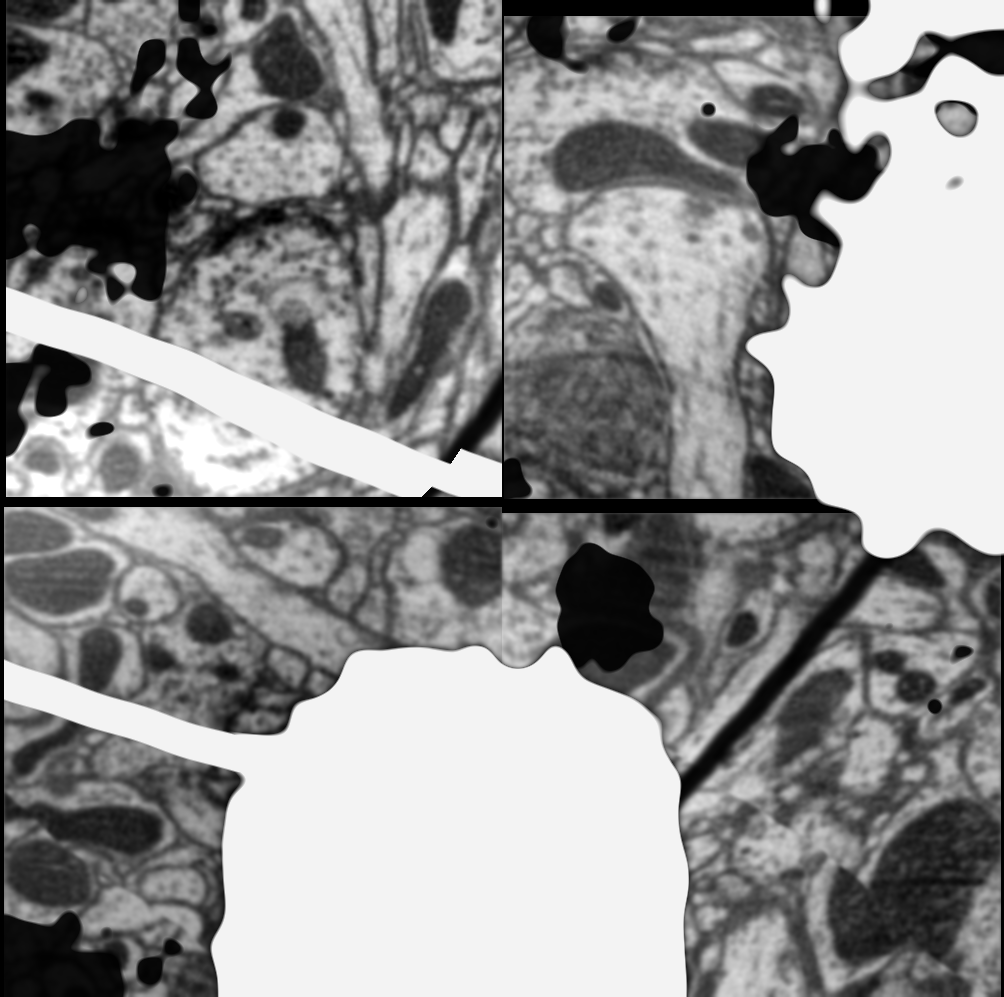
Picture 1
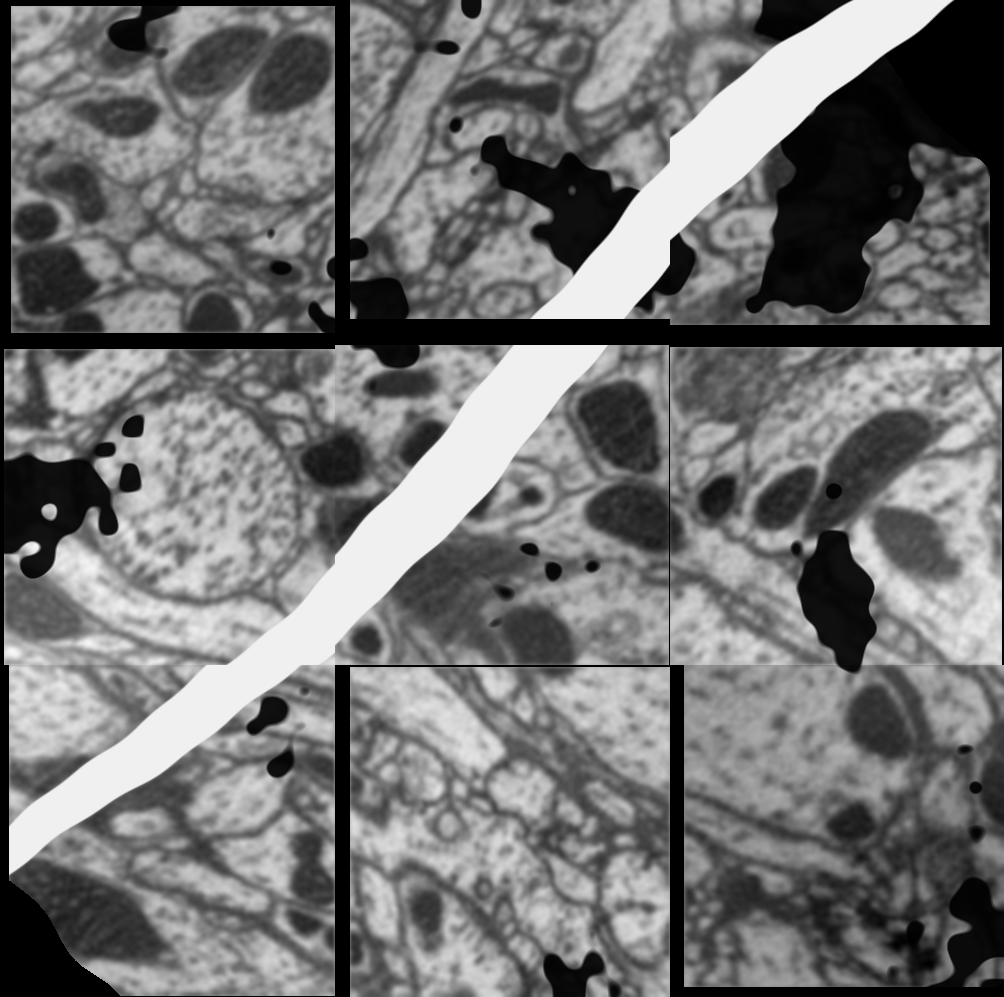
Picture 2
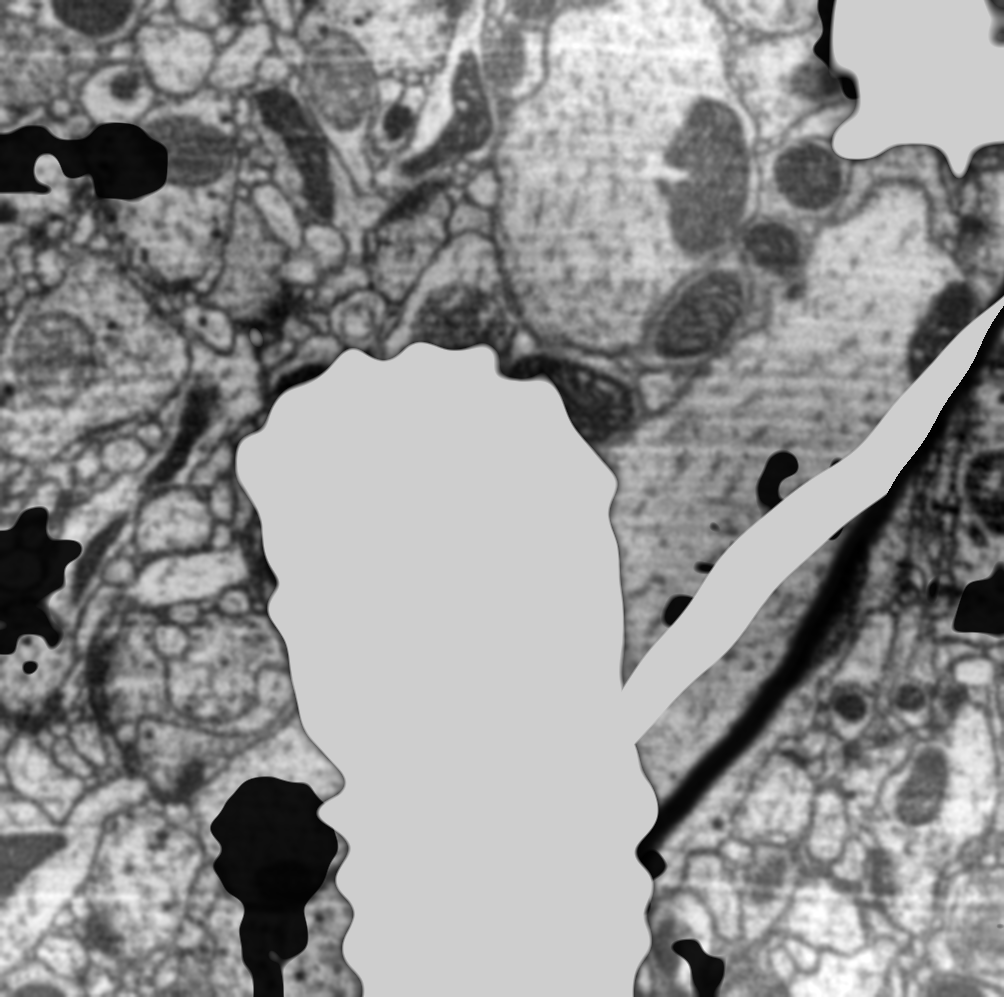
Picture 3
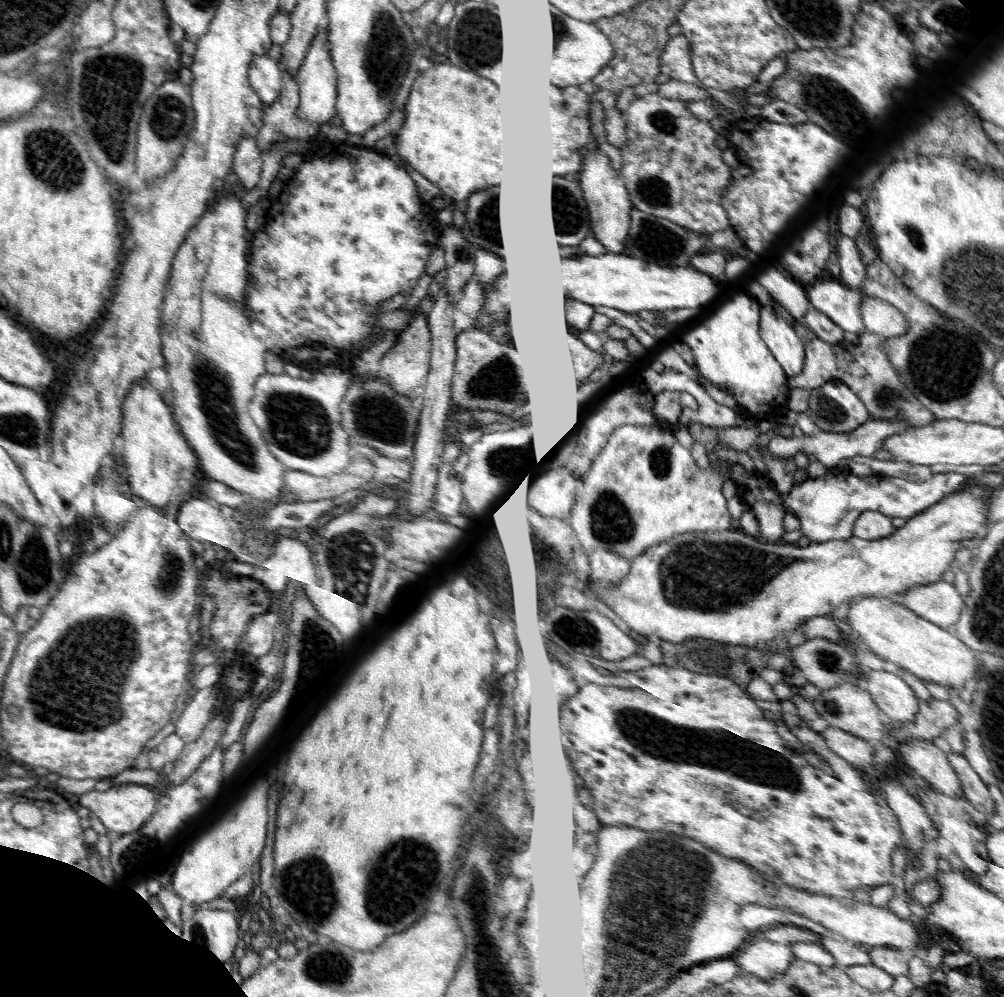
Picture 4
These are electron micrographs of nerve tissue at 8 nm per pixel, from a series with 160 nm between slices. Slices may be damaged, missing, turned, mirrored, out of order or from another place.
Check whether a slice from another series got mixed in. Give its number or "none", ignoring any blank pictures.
3

